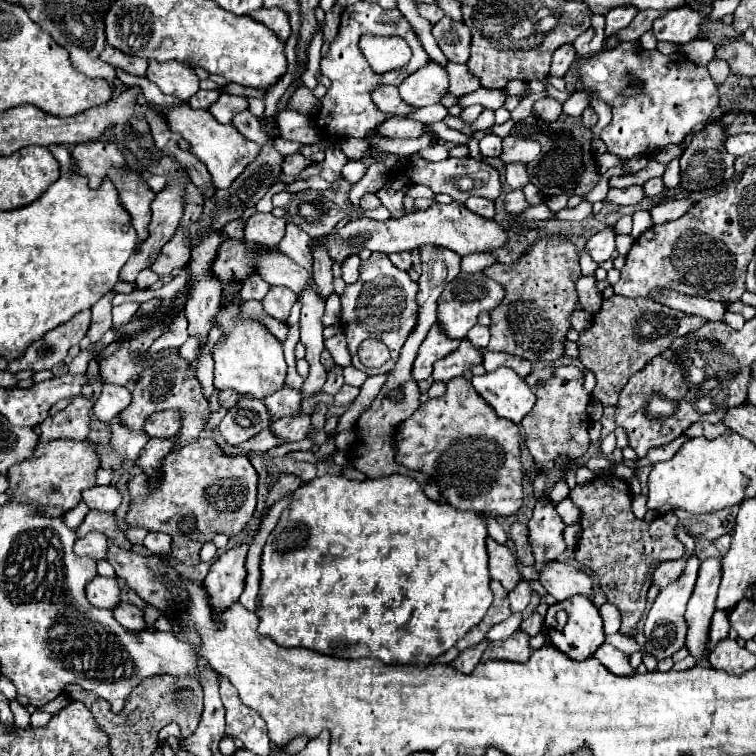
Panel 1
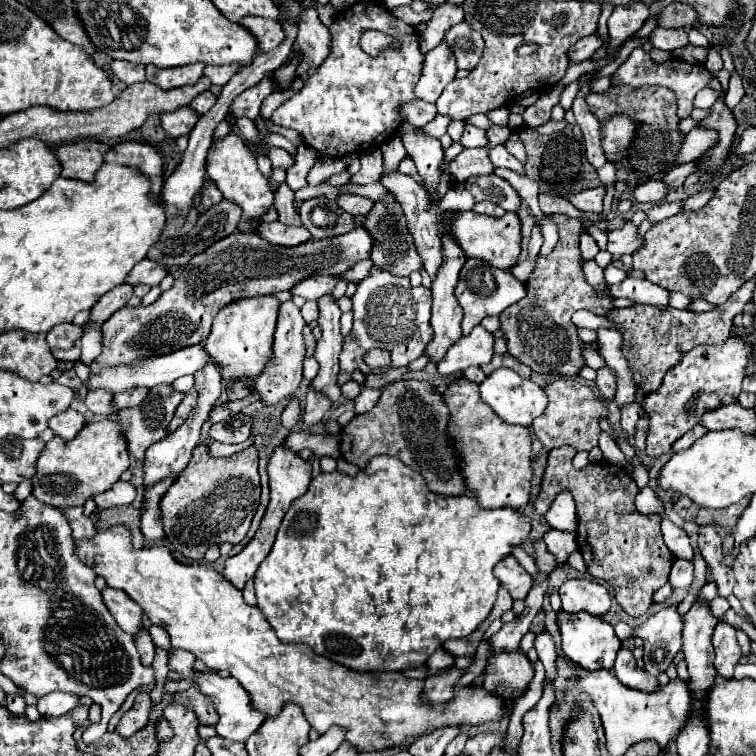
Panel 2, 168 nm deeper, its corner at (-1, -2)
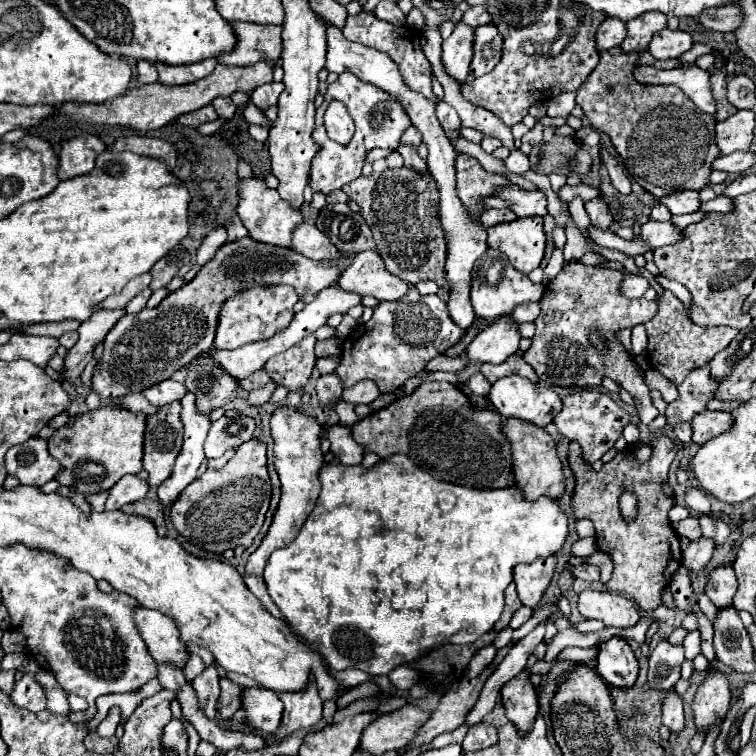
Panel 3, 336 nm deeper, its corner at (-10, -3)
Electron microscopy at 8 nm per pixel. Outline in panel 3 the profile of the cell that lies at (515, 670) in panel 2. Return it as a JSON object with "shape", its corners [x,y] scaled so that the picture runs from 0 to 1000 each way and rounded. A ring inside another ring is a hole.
{"shape":[[[690,889],[685,897],[677,897],[664,910],[661,918],[664,918],[669,950],[683,960],[683,966],[690,974],[698,971],[712,947],[712,923],[706,907],[701,905],[698,892]]]}

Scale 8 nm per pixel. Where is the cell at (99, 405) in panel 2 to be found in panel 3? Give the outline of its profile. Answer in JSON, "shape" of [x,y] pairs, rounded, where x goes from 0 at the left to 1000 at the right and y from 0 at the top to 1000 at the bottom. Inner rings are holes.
{"shape":[[[188,521],[185,524],[164,524],[164,526],[153,529],[153,532],[159,532],[164,540],[169,540],[175,545],[190,545],[190,548],[198,548],[198,550],[209,545],[209,540],[201,537],[201,534],[196,534]]]}

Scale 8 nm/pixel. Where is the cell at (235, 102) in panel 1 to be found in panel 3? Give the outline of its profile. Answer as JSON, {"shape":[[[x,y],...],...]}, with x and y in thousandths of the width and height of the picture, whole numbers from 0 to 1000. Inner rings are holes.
{"shape":[[[354,108],[354,111],[347,111],[344,116],[339,116],[331,130],[333,135],[344,143],[344,146],[352,146],[354,140],[360,138],[368,138],[368,130],[370,124],[376,122],[376,111],[373,108]]]}

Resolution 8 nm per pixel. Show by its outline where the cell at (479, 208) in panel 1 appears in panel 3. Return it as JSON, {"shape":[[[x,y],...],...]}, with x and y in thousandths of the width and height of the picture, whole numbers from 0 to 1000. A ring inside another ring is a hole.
{"shape":[[[667,275],[667,278],[643,278],[643,283],[638,286],[638,296],[640,296],[640,302],[646,304],[646,302],[651,302],[651,299],[656,299],[656,296],[667,296],[667,294],[677,294],[677,291],[683,291],[685,286],[675,278],[675,275]]]}

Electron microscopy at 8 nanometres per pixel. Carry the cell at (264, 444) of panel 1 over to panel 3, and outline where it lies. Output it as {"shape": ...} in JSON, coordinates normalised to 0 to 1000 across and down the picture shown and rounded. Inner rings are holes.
{"shape":[[[450,561],[439,563],[434,569],[434,579],[439,585],[442,603],[447,603],[452,614],[476,614],[479,611],[481,590],[466,579],[466,574],[458,563],[450,563]]]}

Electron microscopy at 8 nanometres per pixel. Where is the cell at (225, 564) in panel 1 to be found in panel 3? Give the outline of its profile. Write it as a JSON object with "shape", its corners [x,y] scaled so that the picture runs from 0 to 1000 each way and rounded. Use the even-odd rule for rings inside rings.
{"shape":[[[370,537],[362,542],[357,553],[357,571],[362,579],[362,619],[373,638],[373,659],[370,659],[370,667],[368,667],[368,675],[362,680],[354,706],[349,709],[341,728],[325,743],[325,759],[339,759],[339,762],[347,762],[354,735],[365,725],[373,725],[381,714],[386,714],[386,709],[392,709],[392,704],[399,698],[407,680],[415,675],[415,667],[423,651],[421,624],[429,614],[426,595],[423,595],[426,563],[421,561],[418,553],[399,548],[394,540]]]}

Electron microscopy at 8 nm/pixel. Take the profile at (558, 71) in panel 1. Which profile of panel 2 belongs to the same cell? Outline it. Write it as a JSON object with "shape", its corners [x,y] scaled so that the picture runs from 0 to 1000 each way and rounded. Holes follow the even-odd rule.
{"shape":[[[779,46],[766,52],[750,70],[753,83],[769,83],[774,78],[782,78],[782,73],[795,62],[795,52],[790,46]]]}

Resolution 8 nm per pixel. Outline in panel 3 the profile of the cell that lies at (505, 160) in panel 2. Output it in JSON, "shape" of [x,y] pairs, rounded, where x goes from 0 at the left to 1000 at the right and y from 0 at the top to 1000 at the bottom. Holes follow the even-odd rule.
{"shape":[[[677,198],[677,204],[669,209],[669,220],[680,230],[693,230],[693,228],[701,225],[701,212],[688,198]]]}

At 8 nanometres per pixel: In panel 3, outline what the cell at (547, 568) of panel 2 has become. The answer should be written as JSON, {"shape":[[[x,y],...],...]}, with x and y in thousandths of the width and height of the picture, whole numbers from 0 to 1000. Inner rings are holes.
{"shape":[[[770,746],[770,749],[762,749],[757,751],[757,759],[767,767],[775,767],[775,770],[788,770],[794,765],[794,751],[791,749],[780,749],[780,746]]]}

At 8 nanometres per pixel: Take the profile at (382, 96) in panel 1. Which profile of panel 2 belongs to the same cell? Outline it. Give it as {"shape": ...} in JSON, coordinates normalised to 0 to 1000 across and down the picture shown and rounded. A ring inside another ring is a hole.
{"shape":[[[546,131],[546,134],[536,134],[528,142],[528,152],[530,152],[530,157],[536,163],[544,163],[549,168],[557,168],[557,165],[567,163],[578,152],[578,147],[575,147],[575,139],[573,136]]]}

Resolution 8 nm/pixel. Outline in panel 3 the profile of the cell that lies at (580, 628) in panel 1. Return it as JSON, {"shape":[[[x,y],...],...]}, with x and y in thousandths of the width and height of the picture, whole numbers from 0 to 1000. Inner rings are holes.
{"shape":[[[807,844],[791,857],[788,886],[799,902],[812,910],[836,910],[844,897],[844,873],[828,847]]]}

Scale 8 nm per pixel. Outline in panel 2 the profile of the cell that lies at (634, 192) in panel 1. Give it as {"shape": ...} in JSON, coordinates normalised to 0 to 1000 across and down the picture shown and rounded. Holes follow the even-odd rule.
{"shape":[[[856,239],[837,250],[837,263],[845,269],[872,269],[882,255],[882,247],[874,239]]]}

